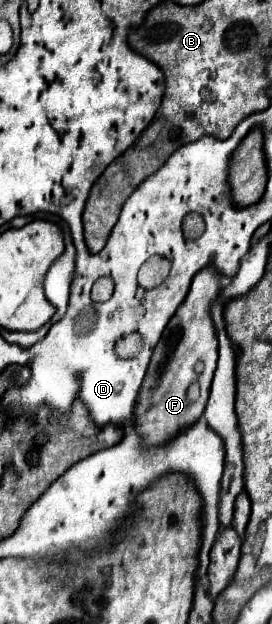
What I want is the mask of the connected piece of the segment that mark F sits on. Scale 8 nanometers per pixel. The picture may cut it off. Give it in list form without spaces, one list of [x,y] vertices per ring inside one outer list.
[[[205,266],[195,274],[185,302],[169,320],[153,352],[135,408],[139,432],[147,446],[169,442],[173,434],[191,426],[205,410],[211,376],[217,364],[217,334],[211,320],[211,306],[221,292],[221,278],[223,276],[213,266]]]

